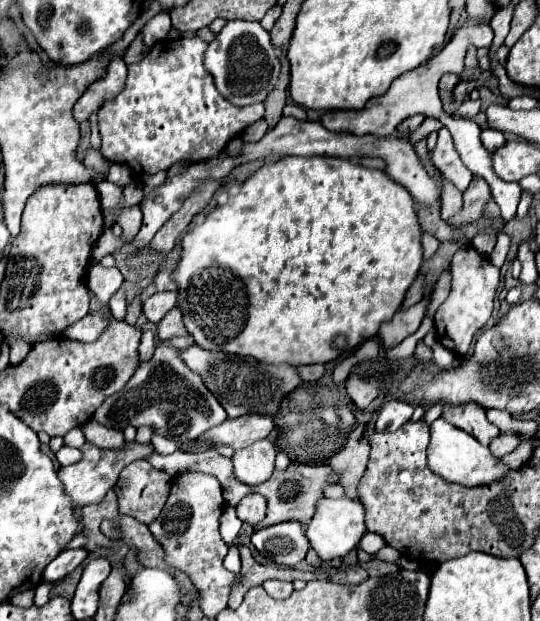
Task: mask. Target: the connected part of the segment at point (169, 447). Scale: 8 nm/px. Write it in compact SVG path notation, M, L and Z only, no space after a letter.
M154 435L154 437L152 437L152 445L154 445L154 449L156 449L160 455L170 455L170 453L174 453L174 451L178 449L176 443L168 441L168 439L162 437L162 435Z

